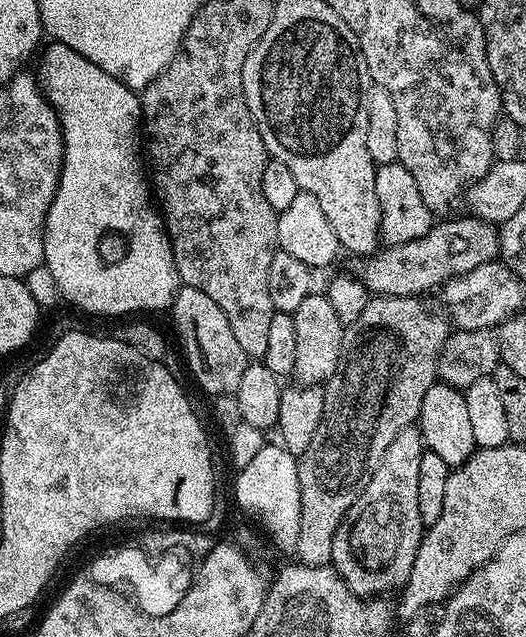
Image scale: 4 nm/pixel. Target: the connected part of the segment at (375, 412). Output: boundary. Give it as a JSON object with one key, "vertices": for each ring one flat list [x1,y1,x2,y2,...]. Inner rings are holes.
{"vertices":[[378,295,369,298,358,321,347,324,338,369,324,387,324,408,318,433,310,441,310,449,299,456,298,485,301,486,301,525,295,558,308,567,326,567,332,561,334,533,346,517,350,505,362,497,374,469,382,461,382,453,390,449,390,441,403,427,419,420,422,397,437,382,436,366,442,345,448,340,450,323,443,314,431,311,425,300,410,295]]}

